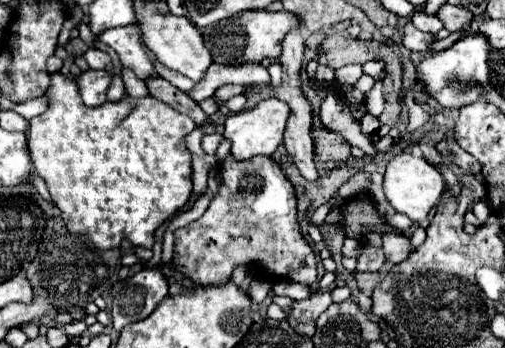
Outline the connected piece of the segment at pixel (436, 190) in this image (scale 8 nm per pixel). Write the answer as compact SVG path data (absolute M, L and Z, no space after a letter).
M403 151L389 161L383 179L383 189L387 201L397 213L407 215L413 223L421 223L443 195L443 177L423 157L413 157L409 151Z

